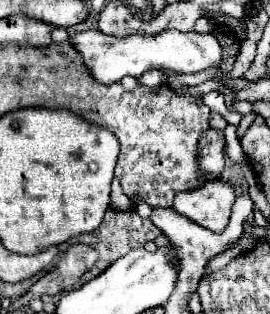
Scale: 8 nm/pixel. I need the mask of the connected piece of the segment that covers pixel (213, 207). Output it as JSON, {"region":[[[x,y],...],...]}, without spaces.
{"region":[[[219,177],[207,181],[199,189],[177,193],[173,209],[207,229],[221,233],[229,223],[233,201],[235,187]]]}

